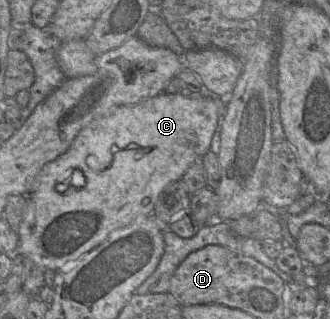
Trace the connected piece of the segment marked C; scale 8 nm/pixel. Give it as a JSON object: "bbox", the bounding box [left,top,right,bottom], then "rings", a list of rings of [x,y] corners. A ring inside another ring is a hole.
{"bbox":[17,93,226,271],"rings":[[[160,93],[153,98],[133,105],[120,106],[108,115],[98,118],[85,126],[76,136],[69,149],[52,162],[47,163],[37,179],[37,186],[31,194],[35,203],[35,227],[28,236],[19,237],[17,253],[22,257],[28,257],[35,264],[57,271],[66,262],[78,259],[92,249],[103,243],[107,237],[114,231],[132,224],[138,217],[148,217],[154,214],[155,204],[160,194],[173,182],[180,180],[186,170],[195,162],[201,161],[201,158],[210,150],[213,135],[216,131],[220,132],[220,125],[225,113],[226,102],[217,96],[207,97],[208,93],[189,93],[188,94],[167,94]],[[75,171],[82,172],[84,177],[83,186],[73,186],[64,193],[57,191],[56,186],[59,183],[68,182],[70,175]]]}

